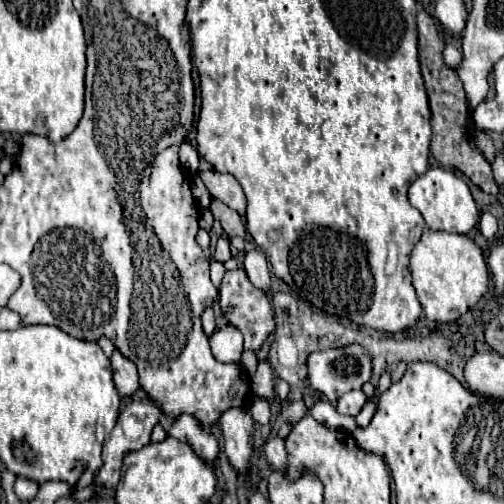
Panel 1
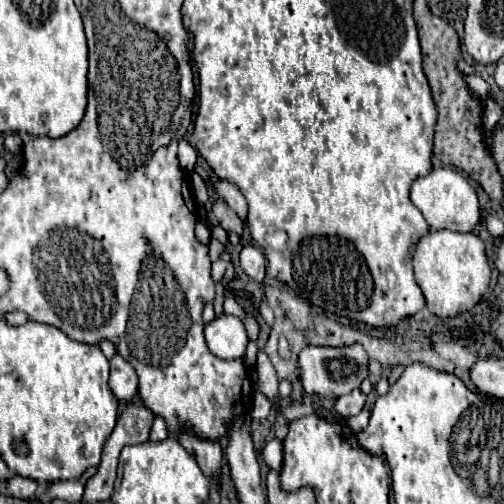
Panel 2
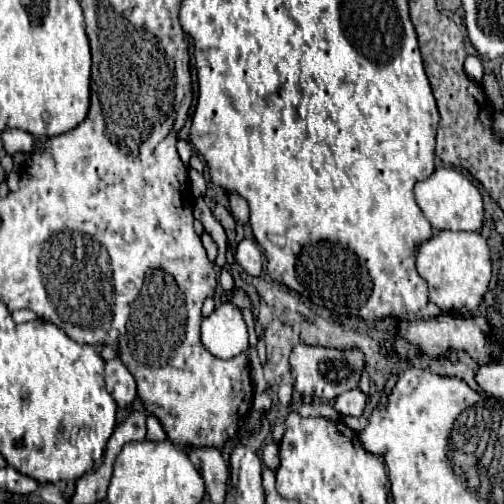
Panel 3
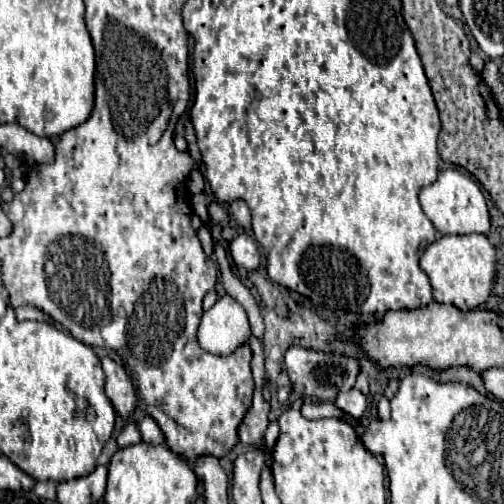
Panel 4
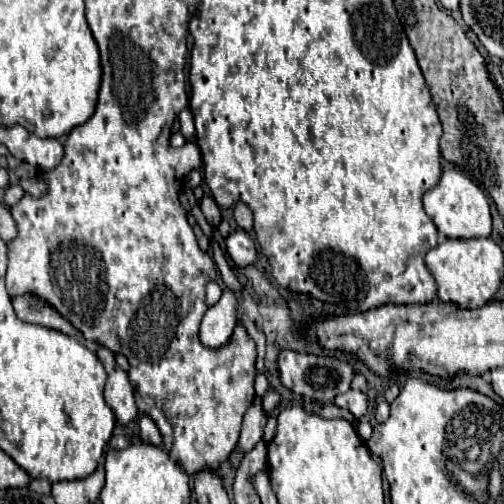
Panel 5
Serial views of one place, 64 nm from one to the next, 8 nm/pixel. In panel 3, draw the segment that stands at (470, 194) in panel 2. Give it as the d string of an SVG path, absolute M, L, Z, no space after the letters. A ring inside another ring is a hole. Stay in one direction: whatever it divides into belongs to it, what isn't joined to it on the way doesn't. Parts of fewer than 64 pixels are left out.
M438 168L428 180L418 182L414 188L416 204L430 220L434 230L464 230L480 232L484 226L484 202L478 188L454 168Z

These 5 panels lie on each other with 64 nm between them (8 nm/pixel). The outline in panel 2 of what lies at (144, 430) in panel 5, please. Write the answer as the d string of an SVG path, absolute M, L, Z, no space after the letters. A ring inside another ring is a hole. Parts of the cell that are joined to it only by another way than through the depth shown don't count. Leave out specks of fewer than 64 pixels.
M156 416L156 418L154 418L150 432L152 432L152 440L154 440L154 442L160 442L160 440L164 440L164 438L168 436L166 424L164 424L164 420L162 420L160 416Z

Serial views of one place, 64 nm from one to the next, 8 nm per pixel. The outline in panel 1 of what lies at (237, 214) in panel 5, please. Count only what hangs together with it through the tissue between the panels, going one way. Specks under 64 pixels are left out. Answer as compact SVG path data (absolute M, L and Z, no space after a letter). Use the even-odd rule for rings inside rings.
M204 168L204 170L200 170L200 178L206 184L206 188L210 190L212 198L228 204L232 210L236 210L240 216L244 216L246 198L244 198L244 192L242 192L242 188L234 176Z

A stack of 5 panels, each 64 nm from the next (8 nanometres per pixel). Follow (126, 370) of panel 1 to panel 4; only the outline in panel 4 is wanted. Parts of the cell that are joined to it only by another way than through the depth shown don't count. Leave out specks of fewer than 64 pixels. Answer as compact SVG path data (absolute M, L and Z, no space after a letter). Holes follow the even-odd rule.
M102 358L102 368L106 372L106 396L112 402L114 410L126 418L134 412L138 400L136 400L136 390L124 370L124 366L120 366L118 362L114 362L112 358Z

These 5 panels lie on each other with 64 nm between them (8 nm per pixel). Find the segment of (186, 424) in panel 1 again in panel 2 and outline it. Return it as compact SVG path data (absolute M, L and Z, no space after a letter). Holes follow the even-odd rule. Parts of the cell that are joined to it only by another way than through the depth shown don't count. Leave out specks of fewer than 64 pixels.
M182 432L178 436L178 440L184 446L184 450L200 464L200 470L204 472L204 476L208 476L210 480L220 478L220 474L222 474L222 448L218 442L200 440L192 432Z

